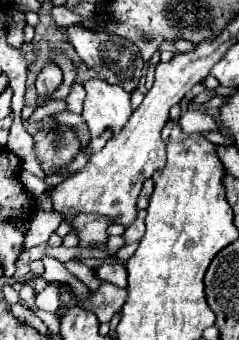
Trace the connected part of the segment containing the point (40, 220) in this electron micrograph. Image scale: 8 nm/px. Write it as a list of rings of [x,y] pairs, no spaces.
[[[45,211],[33,213],[31,223],[29,223],[31,227],[25,235],[25,247],[23,249],[31,249],[31,247],[47,243],[49,235],[59,227],[59,223],[61,223],[59,213],[45,213]]]

